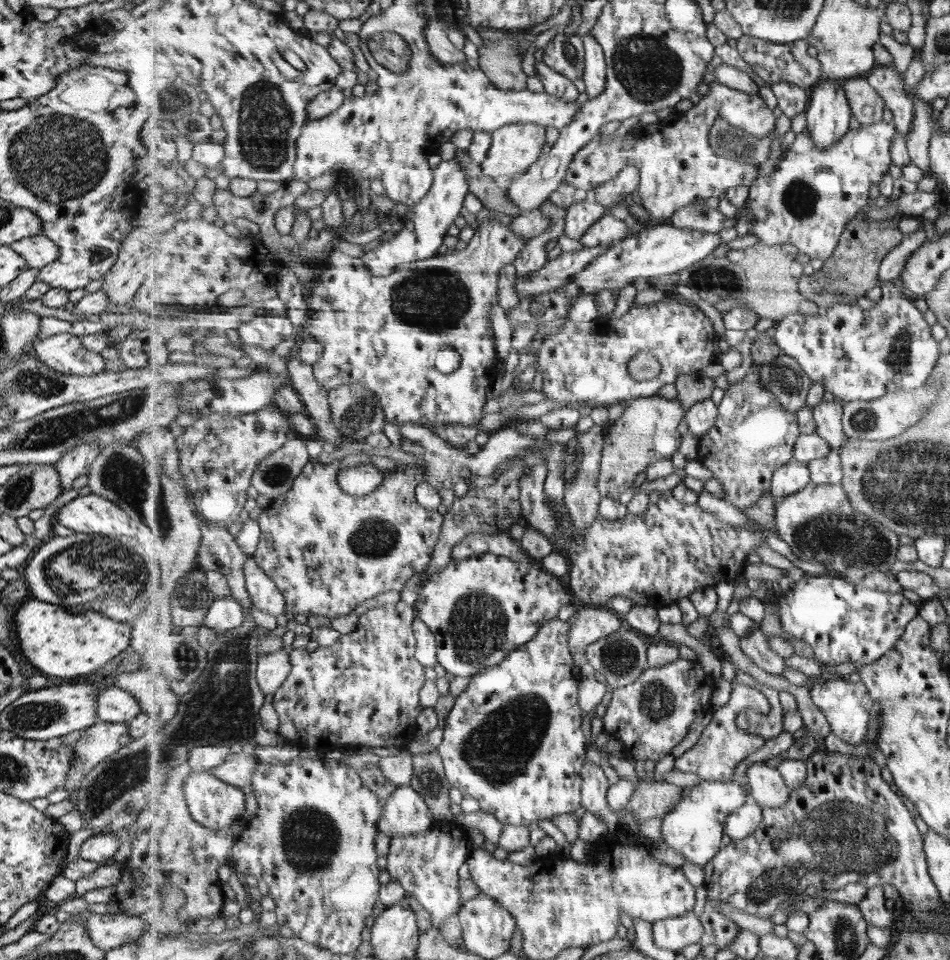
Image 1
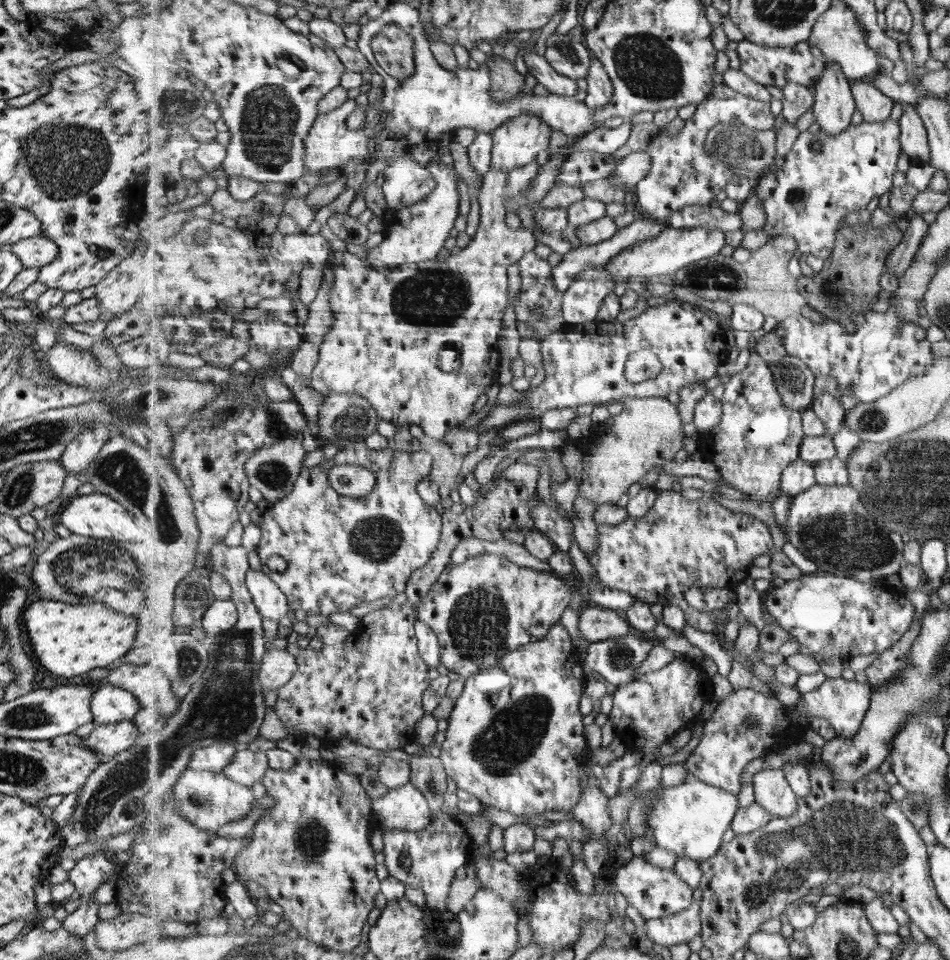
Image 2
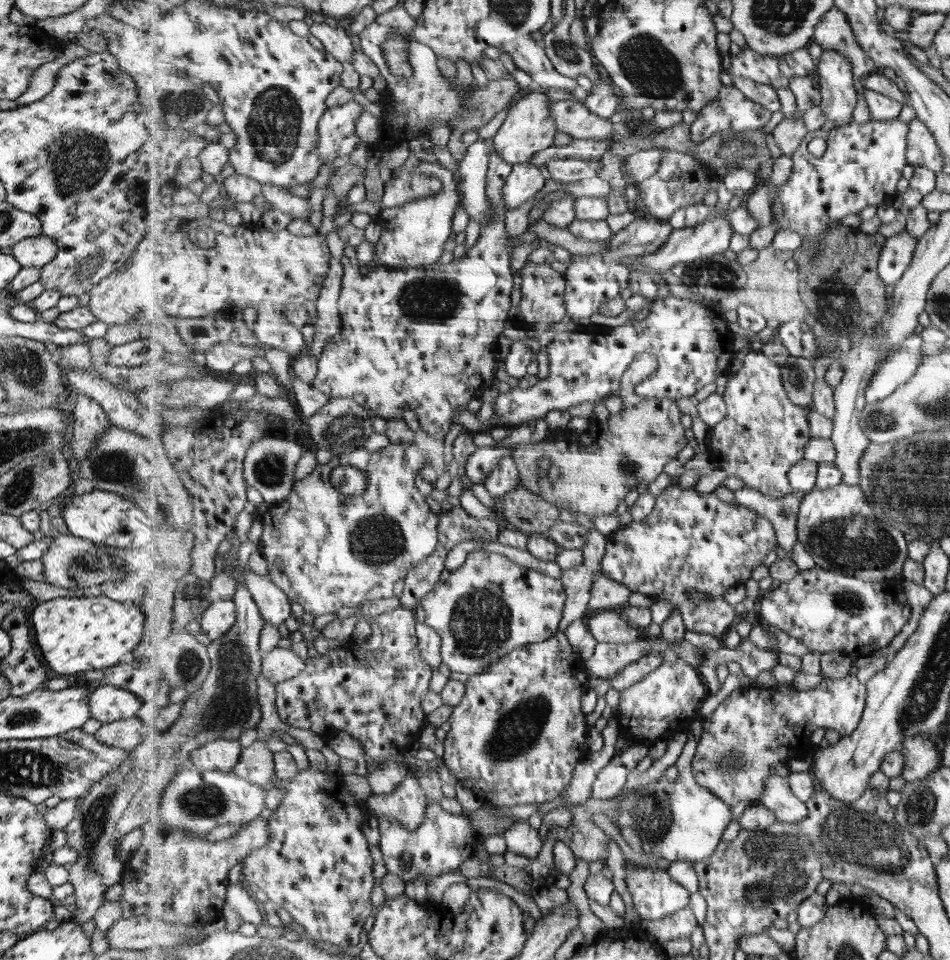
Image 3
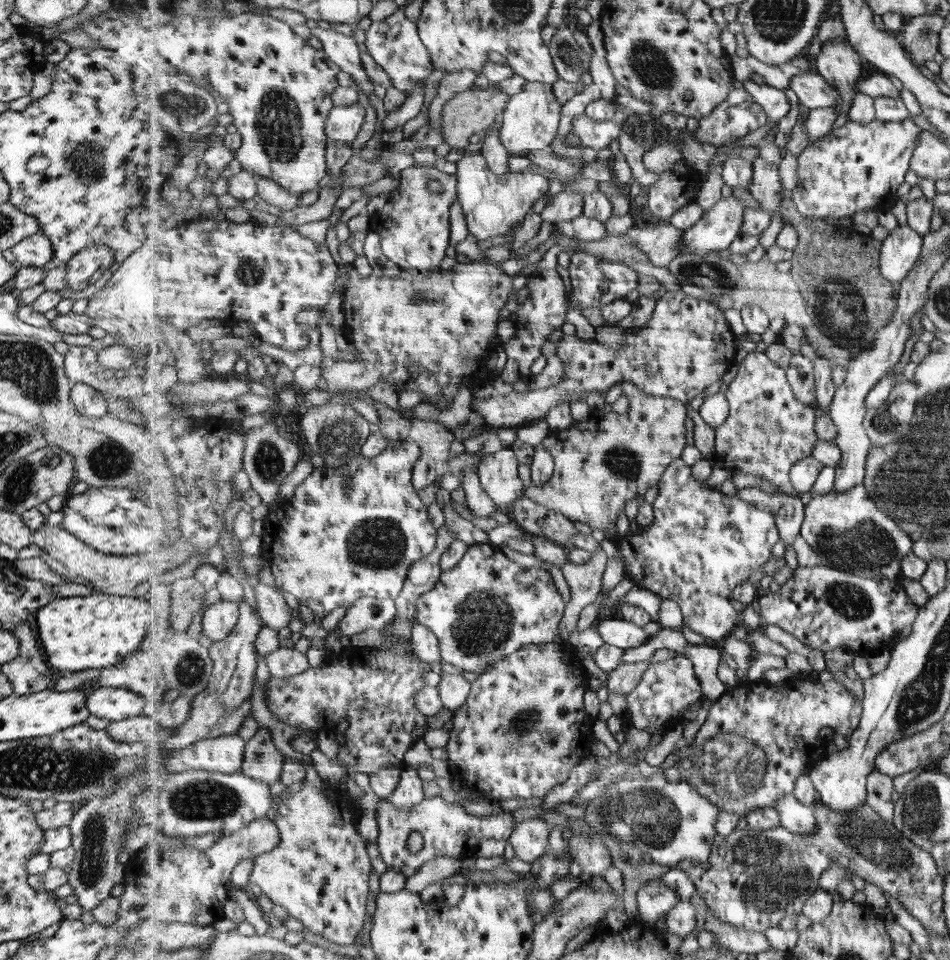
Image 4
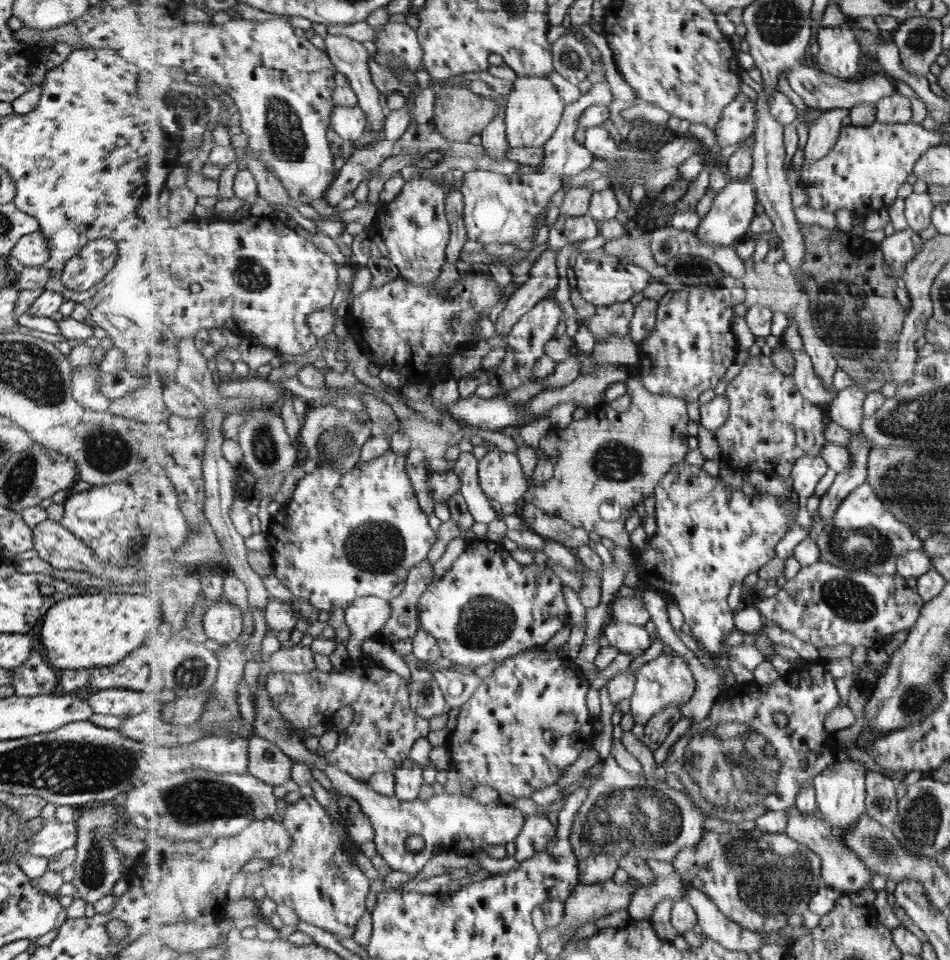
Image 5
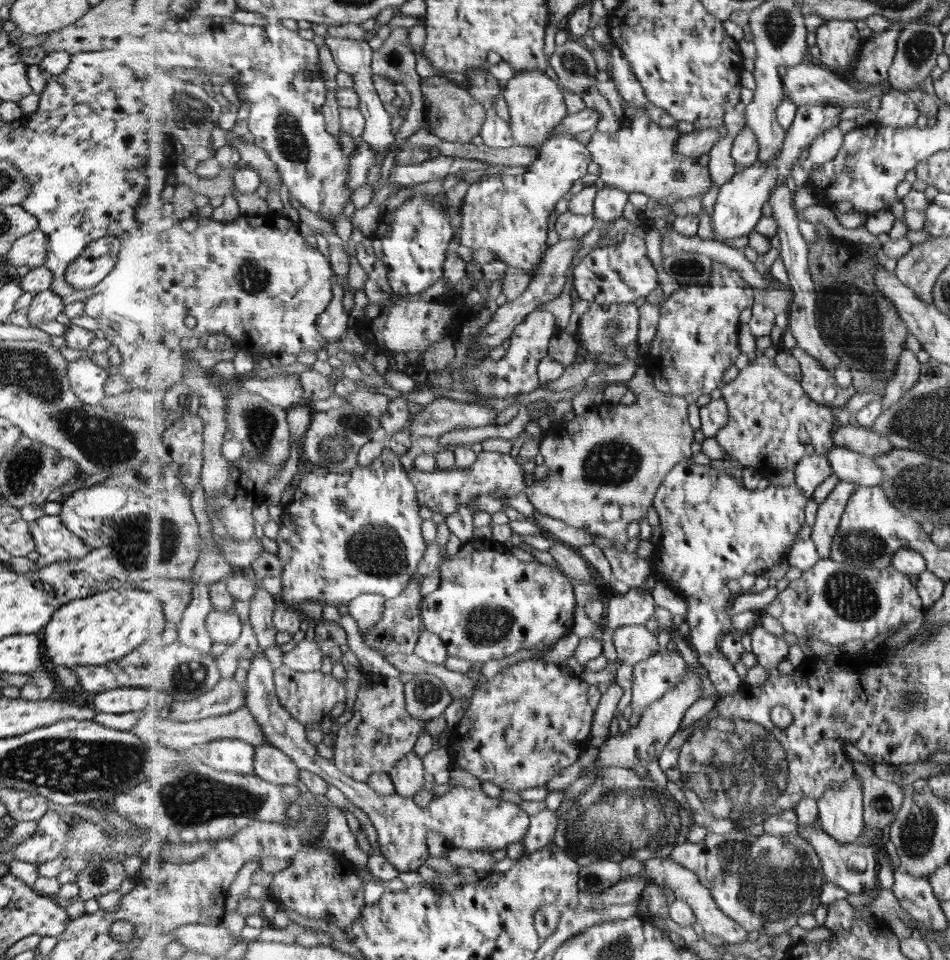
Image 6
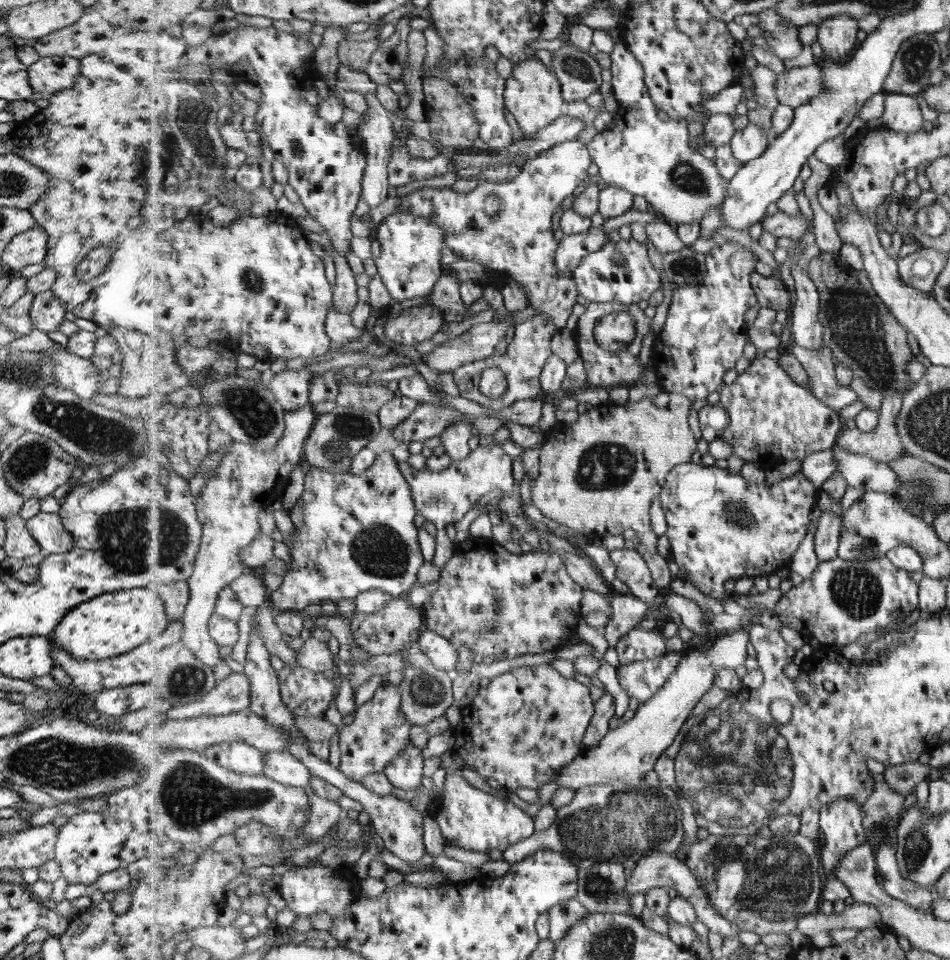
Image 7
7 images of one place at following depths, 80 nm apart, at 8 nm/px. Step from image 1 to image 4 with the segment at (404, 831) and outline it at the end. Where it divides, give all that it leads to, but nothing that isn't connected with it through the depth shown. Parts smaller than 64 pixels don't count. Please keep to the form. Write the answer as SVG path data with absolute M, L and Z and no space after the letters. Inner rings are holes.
M404 764L403 773L401 773L401 781L396 791L387 797L389 803L401 809L413 809L417 805L421 805L425 799L423 794L423 780L419 778L417 770Z

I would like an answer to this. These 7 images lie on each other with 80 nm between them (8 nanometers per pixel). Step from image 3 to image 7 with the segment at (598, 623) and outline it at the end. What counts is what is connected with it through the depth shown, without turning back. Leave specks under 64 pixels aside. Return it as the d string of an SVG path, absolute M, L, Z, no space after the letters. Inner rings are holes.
M638 627L618 640L616 650L622 664L659 658L669 653L660 630L649 631Z

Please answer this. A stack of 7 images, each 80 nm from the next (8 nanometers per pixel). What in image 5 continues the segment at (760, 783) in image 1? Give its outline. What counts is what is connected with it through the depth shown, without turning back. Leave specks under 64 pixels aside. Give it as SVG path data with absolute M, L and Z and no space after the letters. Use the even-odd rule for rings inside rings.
M796 805L791 806L787 812L789 812L789 822L787 822L786 833L796 841L806 844L822 858L822 878L825 880L826 887L847 893L859 892L870 887L873 874L869 867L854 850L842 842L841 835L837 835L829 828L824 818L819 814L813 816L801 814Z

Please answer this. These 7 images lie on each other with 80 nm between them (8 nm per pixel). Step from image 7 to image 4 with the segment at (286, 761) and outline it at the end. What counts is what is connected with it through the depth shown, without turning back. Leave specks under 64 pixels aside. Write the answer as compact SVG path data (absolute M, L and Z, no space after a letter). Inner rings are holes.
M267 726L258 727L257 733L248 741L242 773L267 785L282 781L281 772L285 756L277 750Z

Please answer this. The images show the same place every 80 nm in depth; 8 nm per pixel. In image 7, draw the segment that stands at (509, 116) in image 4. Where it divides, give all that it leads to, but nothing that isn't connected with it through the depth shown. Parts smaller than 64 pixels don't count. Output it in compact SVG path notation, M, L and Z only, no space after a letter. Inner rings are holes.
M528 58L528 60L519 62L515 66L513 75L506 80L504 97L507 111L514 116L518 126L522 129L522 132L524 132L523 138L533 137L540 130L552 125L553 122L559 120L559 118L566 114L567 102L564 99L563 94L561 94L561 82L559 82L559 78L555 76L553 70L549 72L549 70L545 68L545 64L539 61L538 58Z

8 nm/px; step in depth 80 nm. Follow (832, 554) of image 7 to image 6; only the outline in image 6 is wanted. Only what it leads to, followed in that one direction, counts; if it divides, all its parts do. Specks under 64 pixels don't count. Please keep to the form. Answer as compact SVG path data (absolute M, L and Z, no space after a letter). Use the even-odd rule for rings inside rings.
M841 479L826 501L819 504L817 518L811 522L809 539L814 540L819 555L823 559L829 559L833 539L840 527L841 517L845 512L848 500L855 492L855 484Z

